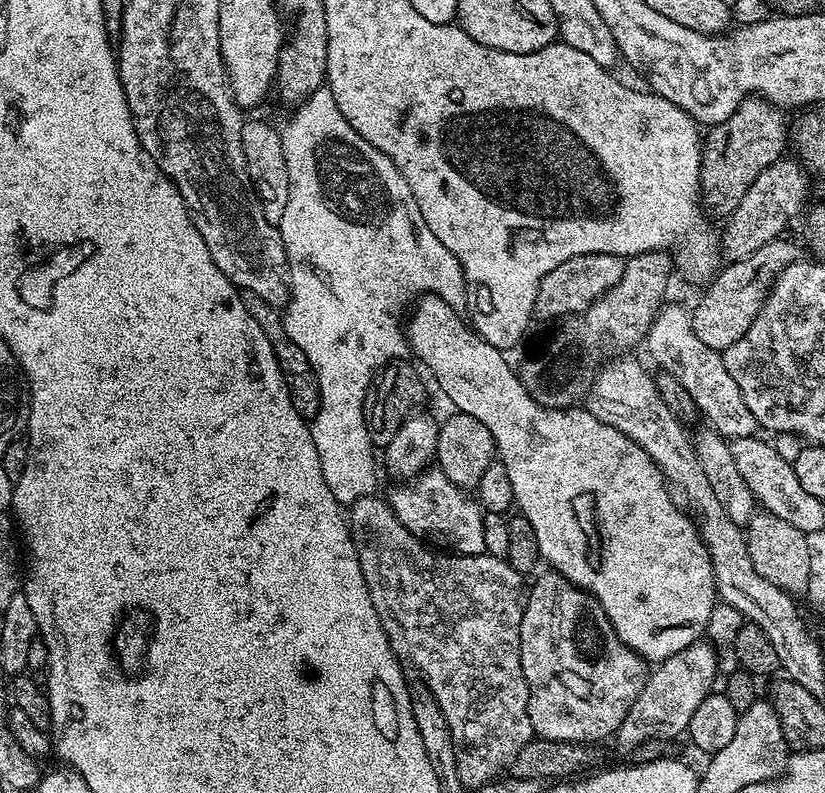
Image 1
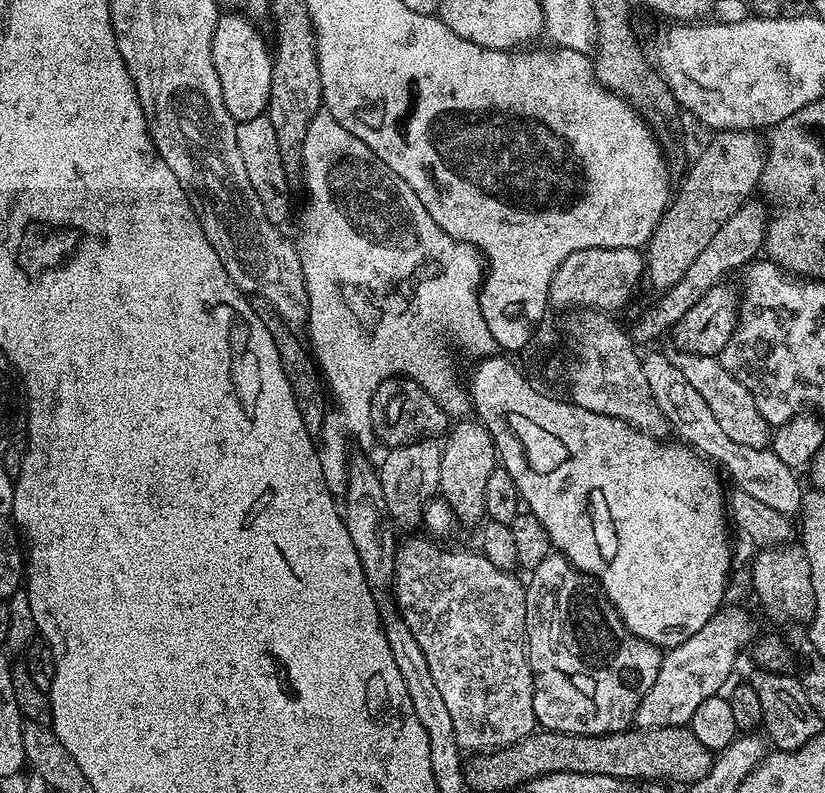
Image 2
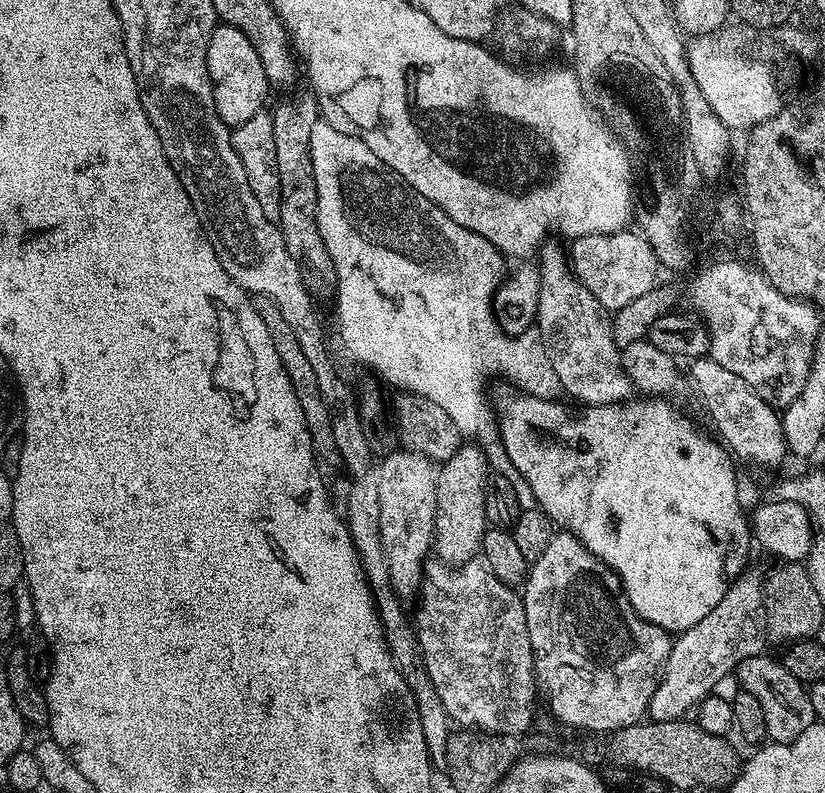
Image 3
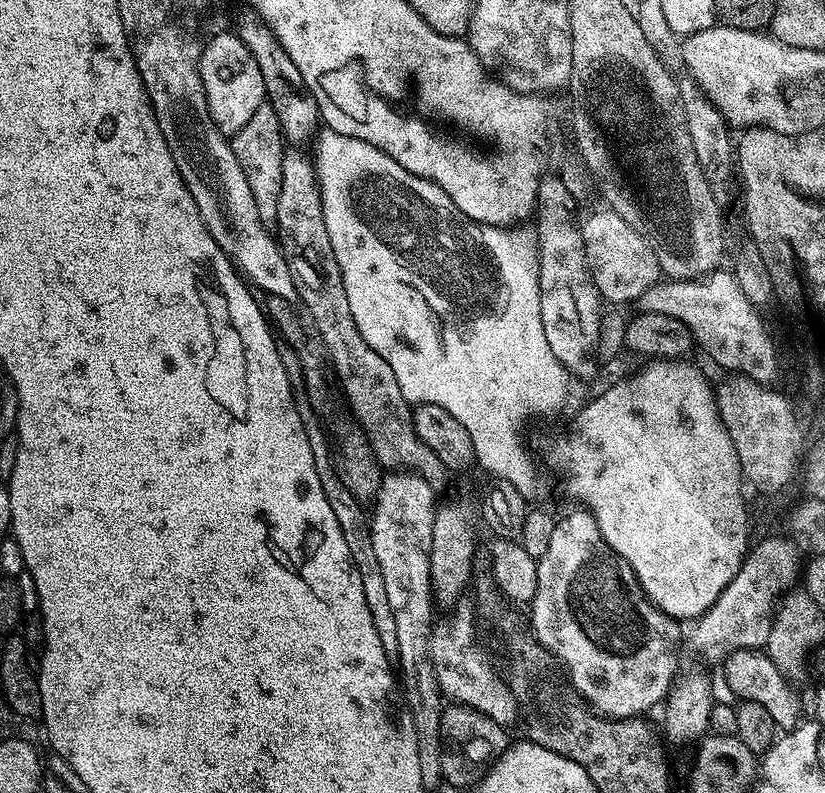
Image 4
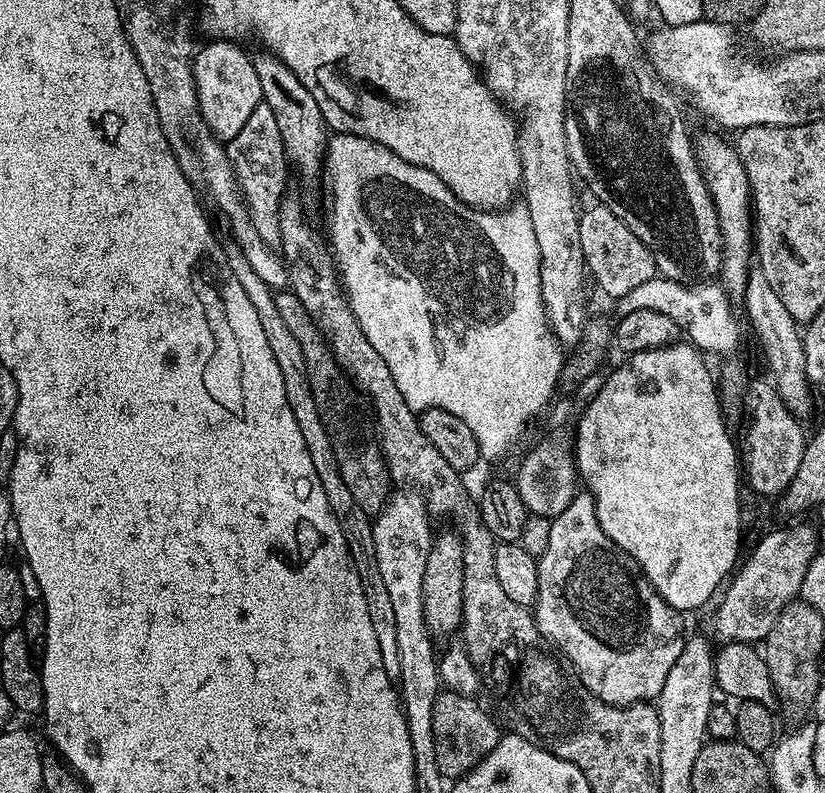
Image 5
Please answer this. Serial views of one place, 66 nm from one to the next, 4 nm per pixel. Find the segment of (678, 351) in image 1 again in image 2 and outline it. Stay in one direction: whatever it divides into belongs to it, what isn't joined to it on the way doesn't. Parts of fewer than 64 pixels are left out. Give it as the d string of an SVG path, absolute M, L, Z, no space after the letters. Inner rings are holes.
M681 351L678 356L674 360L678 369L682 370L683 377L694 389L702 394L703 400L710 406L711 413L722 426L722 432L743 446L765 447L770 440L770 425L766 418L762 418L762 414L758 414L758 406L754 406L750 390L746 390L746 386L742 386L742 382L738 382L738 378L734 378L717 357L699 356L698 353L686 351Z

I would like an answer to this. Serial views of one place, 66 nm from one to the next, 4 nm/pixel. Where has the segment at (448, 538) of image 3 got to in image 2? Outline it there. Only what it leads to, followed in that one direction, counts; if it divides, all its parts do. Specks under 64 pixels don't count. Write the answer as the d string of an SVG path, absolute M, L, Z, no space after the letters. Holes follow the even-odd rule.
M460 418L449 427L440 450L439 495L456 513L461 525L472 524L485 515L484 491L486 478L498 466L496 447L484 425L475 418Z

